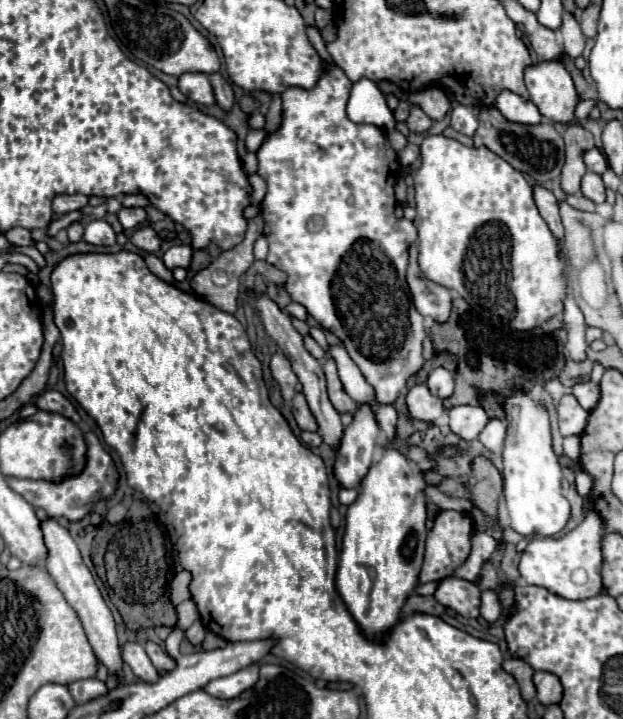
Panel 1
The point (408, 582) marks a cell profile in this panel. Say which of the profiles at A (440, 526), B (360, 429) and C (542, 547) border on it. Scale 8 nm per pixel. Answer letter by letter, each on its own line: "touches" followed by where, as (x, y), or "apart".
A: touches (423, 556)
B: touches (366, 473)
C: apart

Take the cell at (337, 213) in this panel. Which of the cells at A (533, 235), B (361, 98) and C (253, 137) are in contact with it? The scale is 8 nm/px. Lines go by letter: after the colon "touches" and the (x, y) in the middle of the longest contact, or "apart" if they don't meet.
A: touches (416, 231)
B: touches (360, 122)
C: touches (262, 143)

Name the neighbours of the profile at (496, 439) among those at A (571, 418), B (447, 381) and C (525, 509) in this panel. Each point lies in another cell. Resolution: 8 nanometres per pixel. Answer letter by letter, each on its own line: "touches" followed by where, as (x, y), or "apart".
A: apart
B: apart
C: touches (504, 437)

